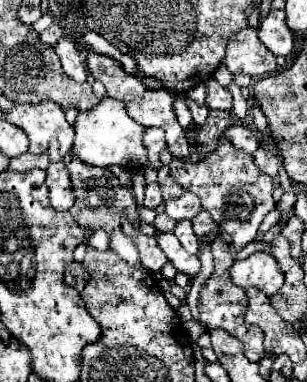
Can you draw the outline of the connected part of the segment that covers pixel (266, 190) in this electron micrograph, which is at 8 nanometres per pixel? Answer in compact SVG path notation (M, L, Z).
M221 139L217 151L207 155L205 161L185 163L173 159L169 167L173 179L187 191L195 193L201 199L203 209L209 211L215 223L231 235L231 241L237 251L241 251L247 243L251 243L257 237L257 229L263 223L265 215L275 209L273 179L269 179L257 169L249 153L233 147L227 139Z

